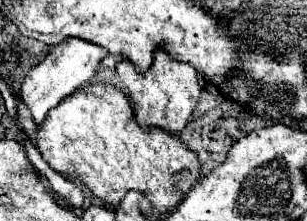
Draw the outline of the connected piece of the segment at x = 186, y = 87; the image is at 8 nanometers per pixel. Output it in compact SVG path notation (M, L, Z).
M156 51L152 67L144 75L136 73L134 65L128 59L116 65L116 73L120 75L122 83L130 91L134 111L136 111L136 121L142 127L142 131L150 131L150 127L160 127L172 135L178 135L192 119L194 107L200 99L200 81L192 65L178 63L168 53Z

